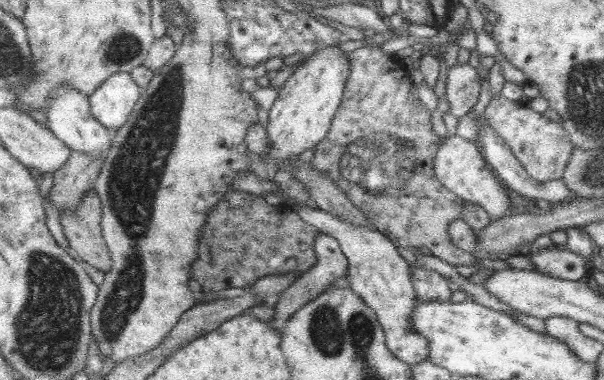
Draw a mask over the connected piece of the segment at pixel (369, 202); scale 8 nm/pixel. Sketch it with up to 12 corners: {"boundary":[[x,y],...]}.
{"boundary":[[361,46],[313,166],[452,266],[463,199],[402,55]]}

